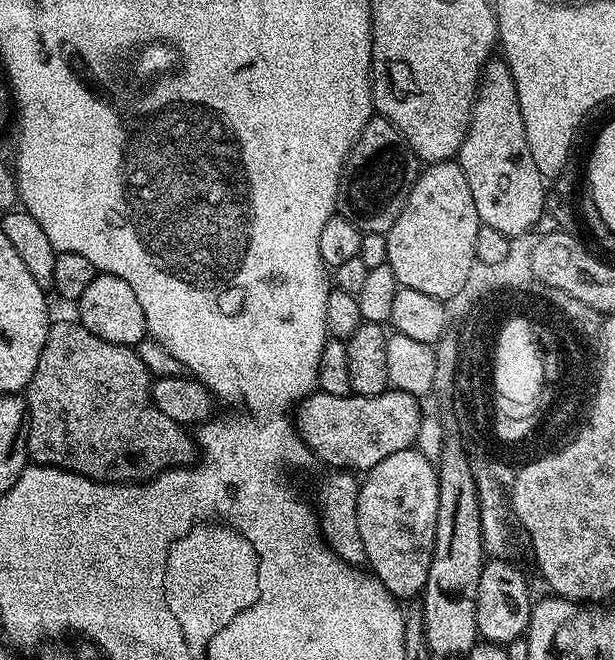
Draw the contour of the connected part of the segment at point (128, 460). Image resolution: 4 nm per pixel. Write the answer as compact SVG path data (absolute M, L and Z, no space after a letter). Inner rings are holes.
M79 322L53 323L26 389L29 461L108 484L134 484L169 468L191 465L197 459L198 445L185 425L162 414L152 397L153 379L135 347L106 342Z

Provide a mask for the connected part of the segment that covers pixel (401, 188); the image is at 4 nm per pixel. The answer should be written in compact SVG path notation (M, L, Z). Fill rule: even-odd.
M373 115L354 142L352 152L344 164L340 189L336 195L339 215L354 222L354 226L360 229L361 233L386 234L390 226L394 226L421 171L421 161L417 160L407 142L400 137L399 130L386 117Z

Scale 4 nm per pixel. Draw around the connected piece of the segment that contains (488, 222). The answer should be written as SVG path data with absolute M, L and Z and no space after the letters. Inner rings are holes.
M489 59L480 73L472 121L460 147L458 163L466 174L466 182L470 182L481 225L494 227L509 238L521 237L537 227L535 224L545 215L546 180L534 166L534 154L530 154L518 106L518 90L503 59Z

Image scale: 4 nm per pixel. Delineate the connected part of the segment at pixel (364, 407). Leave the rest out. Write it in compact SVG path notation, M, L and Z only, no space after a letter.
M319 390L311 392L294 408L294 423L304 444L312 451L317 461L321 460L332 470L347 470L353 474L368 473L378 462L400 450L413 447L420 438L421 401L408 392L389 390L373 396L339 396Z

